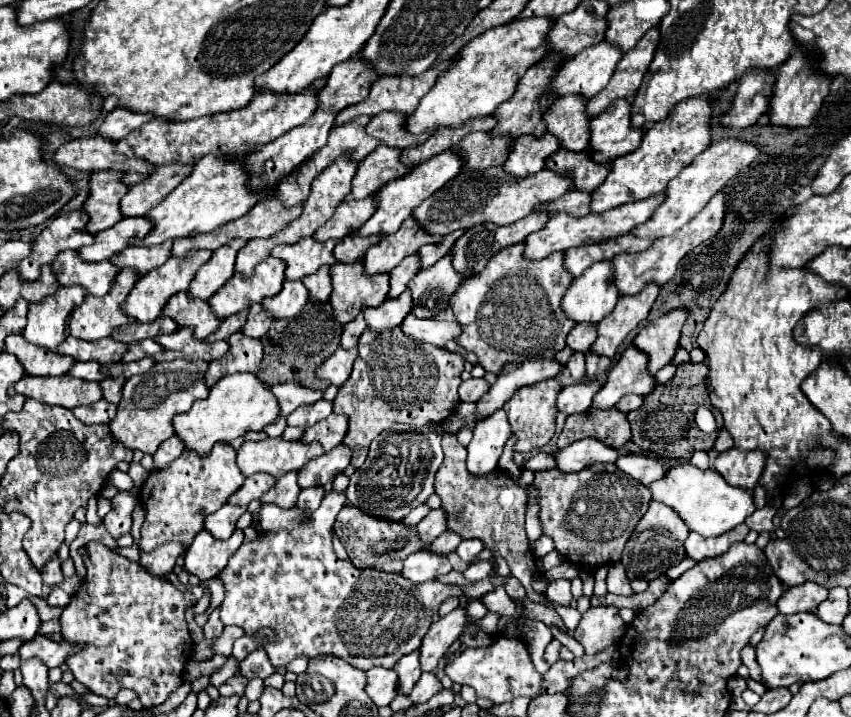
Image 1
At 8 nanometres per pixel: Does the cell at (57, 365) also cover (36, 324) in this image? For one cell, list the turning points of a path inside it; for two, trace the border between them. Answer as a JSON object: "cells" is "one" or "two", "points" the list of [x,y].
{"cells":"two","points":[[21,333],[23,338],[26,338],[29,342],[57,351]]}

